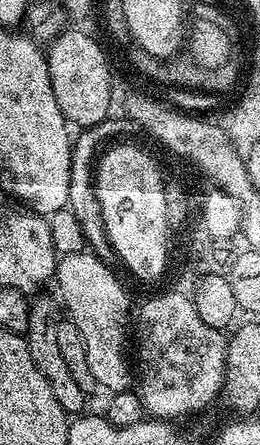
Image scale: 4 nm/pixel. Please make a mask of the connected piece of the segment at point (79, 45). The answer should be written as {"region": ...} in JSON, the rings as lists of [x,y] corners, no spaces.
{"region":[[[71,28],[65,29],[52,39],[46,50],[50,88],[54,88],[54,100],[62,108],[62,116],[73,127],[97,126],[108,116],[108,70],[104,70],[104,58],[98,44],[89,35]]]}

